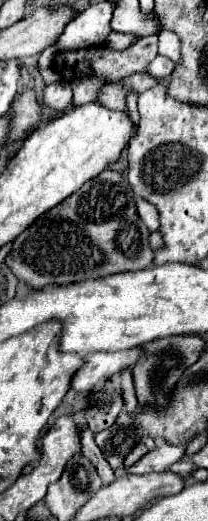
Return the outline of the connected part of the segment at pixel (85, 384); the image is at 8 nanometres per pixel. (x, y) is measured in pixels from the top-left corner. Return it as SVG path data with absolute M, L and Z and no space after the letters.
M140 348L124 350L124 352L98 352L98 354L88 354L84 356L84 364L80 366L78 372L72 376L70 388L76 392L96 391L103 388L108 378L118 376L124 368L134 368L138 358L142 358Z

